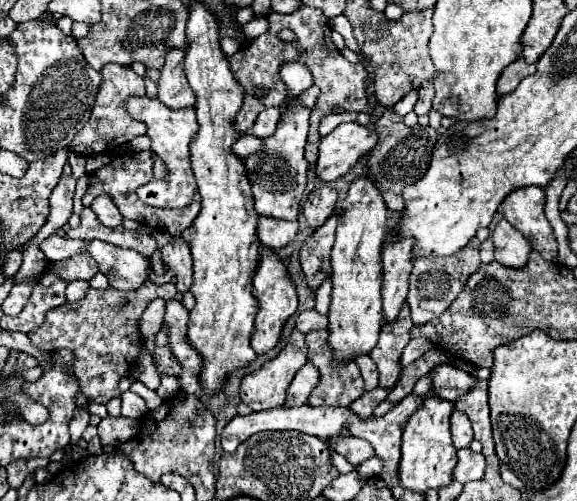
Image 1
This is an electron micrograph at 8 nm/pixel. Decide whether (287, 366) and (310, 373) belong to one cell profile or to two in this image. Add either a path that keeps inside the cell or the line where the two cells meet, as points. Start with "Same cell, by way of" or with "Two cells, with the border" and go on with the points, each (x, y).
Two cells, with the border (285, 406), (288, 400), (288, 389), (291, 385), (292, 379), (294, 379), (296, 373), (301, 369), (301, 366), (304, 366), (305, 362), (308, 361)

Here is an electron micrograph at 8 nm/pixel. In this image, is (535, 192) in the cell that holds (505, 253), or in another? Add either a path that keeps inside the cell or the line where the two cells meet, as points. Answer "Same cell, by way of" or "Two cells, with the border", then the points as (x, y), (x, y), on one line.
Two cells, with the border (504, 218), (508, 220), (512, 227), (520, 231), (528, 241), (531, 241), (533, 250)

